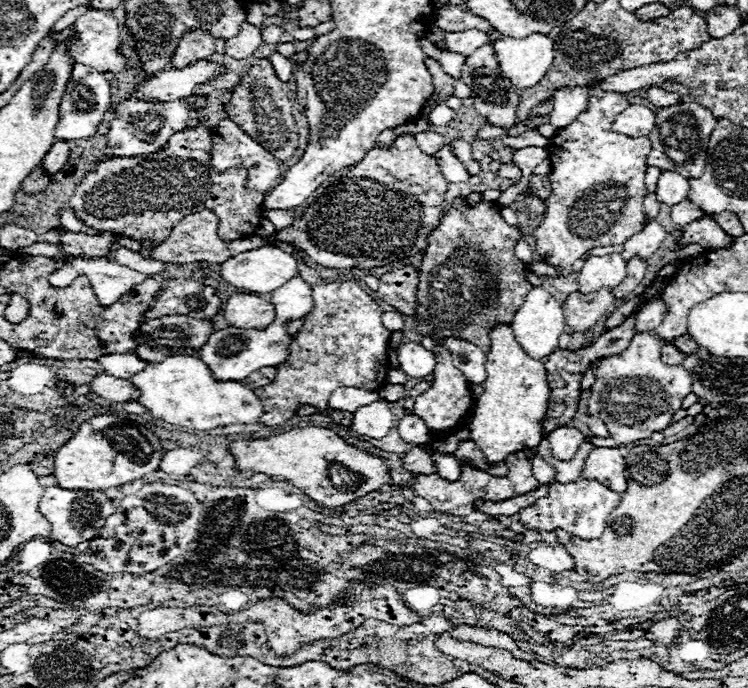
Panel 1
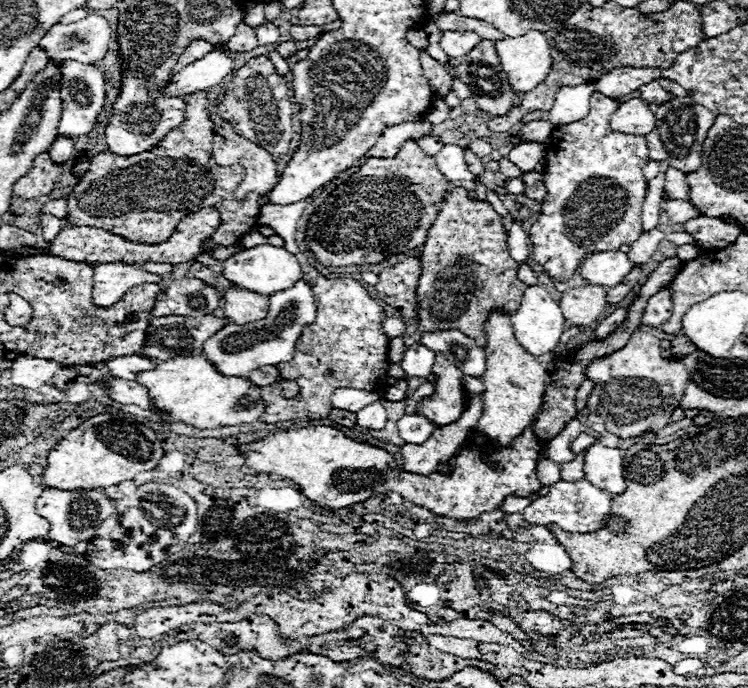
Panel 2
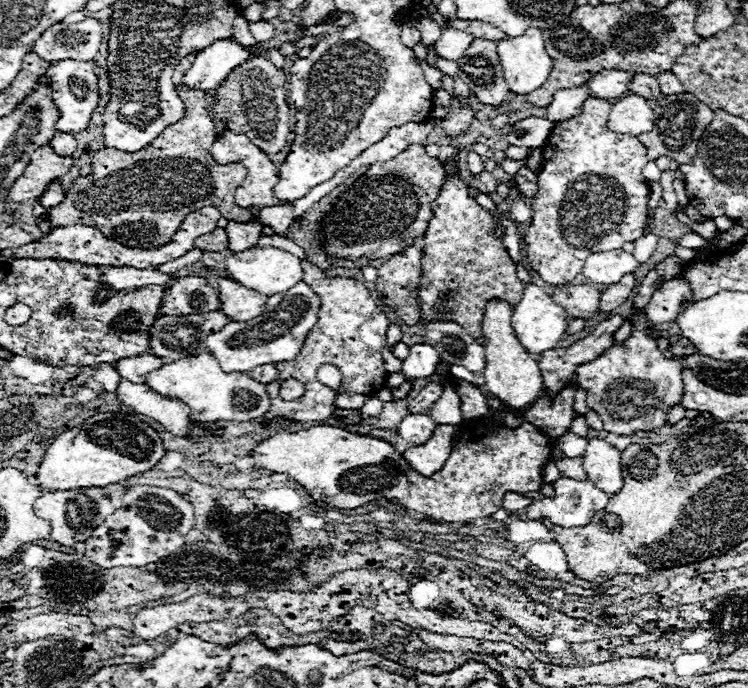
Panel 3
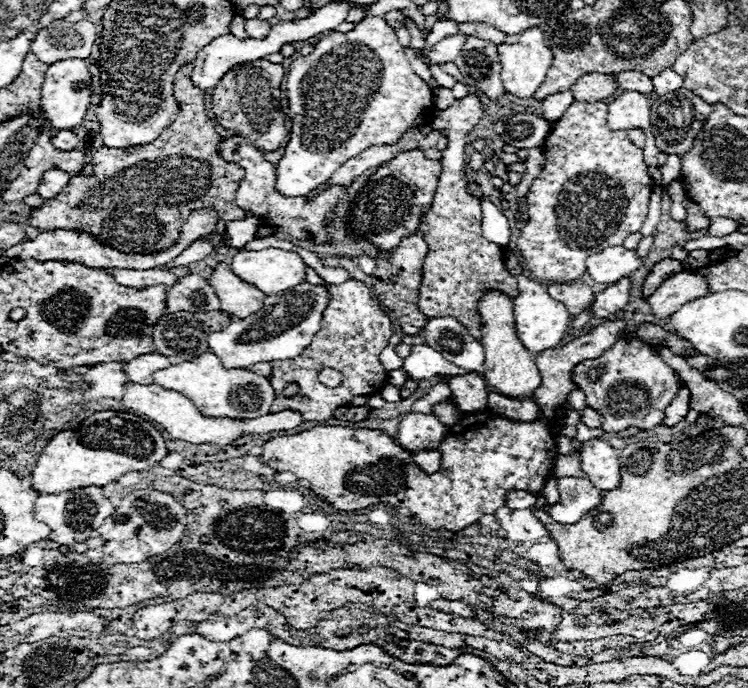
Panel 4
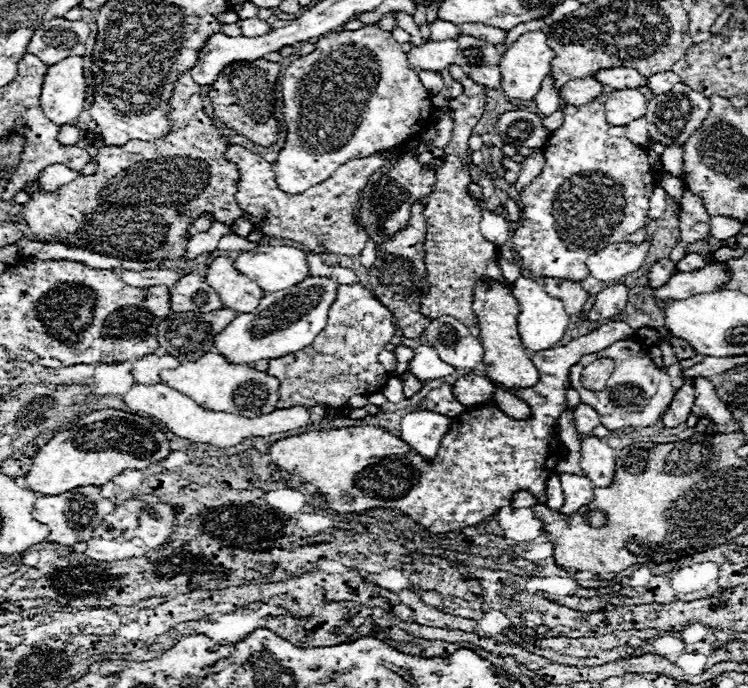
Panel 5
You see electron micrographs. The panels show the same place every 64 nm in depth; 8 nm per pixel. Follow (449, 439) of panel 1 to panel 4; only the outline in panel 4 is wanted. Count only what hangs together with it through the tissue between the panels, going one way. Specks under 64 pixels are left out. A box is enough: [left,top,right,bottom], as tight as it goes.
[412,374,488,474]

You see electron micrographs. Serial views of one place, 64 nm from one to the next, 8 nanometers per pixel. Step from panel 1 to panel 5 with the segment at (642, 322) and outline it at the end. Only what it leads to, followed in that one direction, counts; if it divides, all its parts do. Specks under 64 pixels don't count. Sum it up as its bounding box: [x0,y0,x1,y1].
[654,262,726,308]

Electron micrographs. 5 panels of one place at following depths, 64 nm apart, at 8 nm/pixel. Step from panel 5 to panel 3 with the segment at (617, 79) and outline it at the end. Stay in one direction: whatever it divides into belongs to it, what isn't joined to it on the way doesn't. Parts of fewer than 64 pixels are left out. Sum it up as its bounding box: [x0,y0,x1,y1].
[630,74,664,100]

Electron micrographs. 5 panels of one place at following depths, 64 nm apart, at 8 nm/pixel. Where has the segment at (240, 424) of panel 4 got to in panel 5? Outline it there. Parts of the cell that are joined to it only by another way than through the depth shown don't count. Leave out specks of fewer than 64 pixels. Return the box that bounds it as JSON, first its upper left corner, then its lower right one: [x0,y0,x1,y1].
[124,384,338,448]

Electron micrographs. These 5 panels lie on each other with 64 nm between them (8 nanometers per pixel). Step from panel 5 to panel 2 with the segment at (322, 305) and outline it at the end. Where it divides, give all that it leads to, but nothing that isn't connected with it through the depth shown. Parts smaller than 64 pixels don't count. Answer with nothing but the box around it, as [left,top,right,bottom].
[204,280,316,376]

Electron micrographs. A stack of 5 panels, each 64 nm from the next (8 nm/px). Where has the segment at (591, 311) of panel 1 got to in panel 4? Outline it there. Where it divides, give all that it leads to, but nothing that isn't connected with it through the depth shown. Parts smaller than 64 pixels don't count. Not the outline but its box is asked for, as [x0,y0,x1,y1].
[548,284,596,316]

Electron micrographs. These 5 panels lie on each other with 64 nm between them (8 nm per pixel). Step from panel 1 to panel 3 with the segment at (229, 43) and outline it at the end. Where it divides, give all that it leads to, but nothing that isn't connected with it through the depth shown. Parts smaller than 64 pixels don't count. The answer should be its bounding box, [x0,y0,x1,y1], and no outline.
[234,16,256,46]

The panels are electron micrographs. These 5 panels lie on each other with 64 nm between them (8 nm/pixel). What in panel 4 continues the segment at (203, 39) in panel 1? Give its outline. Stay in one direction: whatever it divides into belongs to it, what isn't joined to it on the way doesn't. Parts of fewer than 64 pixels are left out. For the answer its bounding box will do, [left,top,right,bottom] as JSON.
[30,64,248,254]

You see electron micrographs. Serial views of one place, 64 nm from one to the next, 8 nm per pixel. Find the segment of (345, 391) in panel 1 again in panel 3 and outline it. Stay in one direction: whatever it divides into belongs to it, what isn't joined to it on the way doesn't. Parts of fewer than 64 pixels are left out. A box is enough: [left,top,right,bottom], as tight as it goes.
[336,392,370,410]

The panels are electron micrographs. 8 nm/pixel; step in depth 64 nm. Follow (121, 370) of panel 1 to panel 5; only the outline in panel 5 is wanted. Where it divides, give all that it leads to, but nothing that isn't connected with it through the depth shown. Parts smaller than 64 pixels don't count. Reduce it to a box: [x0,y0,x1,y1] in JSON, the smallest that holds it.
[132,354,180,384]

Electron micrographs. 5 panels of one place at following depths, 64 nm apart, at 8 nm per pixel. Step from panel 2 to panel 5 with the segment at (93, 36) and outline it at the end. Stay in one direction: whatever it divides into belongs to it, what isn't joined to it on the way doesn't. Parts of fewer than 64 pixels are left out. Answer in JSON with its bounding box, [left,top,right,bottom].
[28,18,90,66]

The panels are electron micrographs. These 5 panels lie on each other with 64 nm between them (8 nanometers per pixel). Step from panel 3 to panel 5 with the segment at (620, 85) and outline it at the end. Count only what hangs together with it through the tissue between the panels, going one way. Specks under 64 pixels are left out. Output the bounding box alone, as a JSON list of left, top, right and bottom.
[560,76,604,106]

